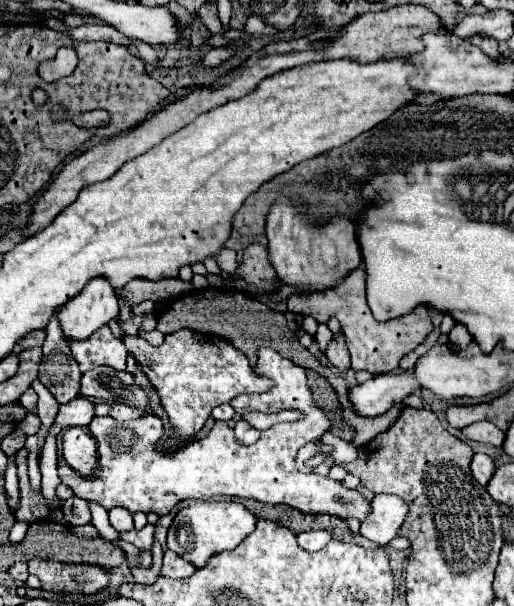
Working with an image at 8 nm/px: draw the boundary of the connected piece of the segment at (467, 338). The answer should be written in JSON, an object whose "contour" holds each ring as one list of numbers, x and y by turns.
{"contour":[[455,324,453,330,449,332,449,340,451,340,453,348,465,348,473,338,471,338,469,330,465,330,463,324]]}

